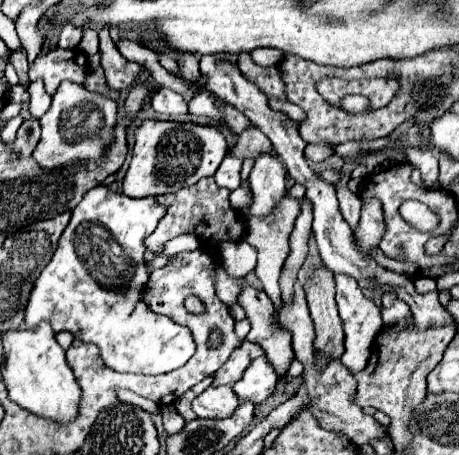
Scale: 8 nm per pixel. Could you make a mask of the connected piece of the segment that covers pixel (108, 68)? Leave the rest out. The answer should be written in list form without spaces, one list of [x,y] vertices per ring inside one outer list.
[[[104,28],[104,32],[98,32],[98,36],[100,36],[100,64],[104,66],[108,86],[114,90],[130,88],[140,76],[142,66],[138,62],[126,60],[116,50],[114,42],[108,38],[108,28]]]

